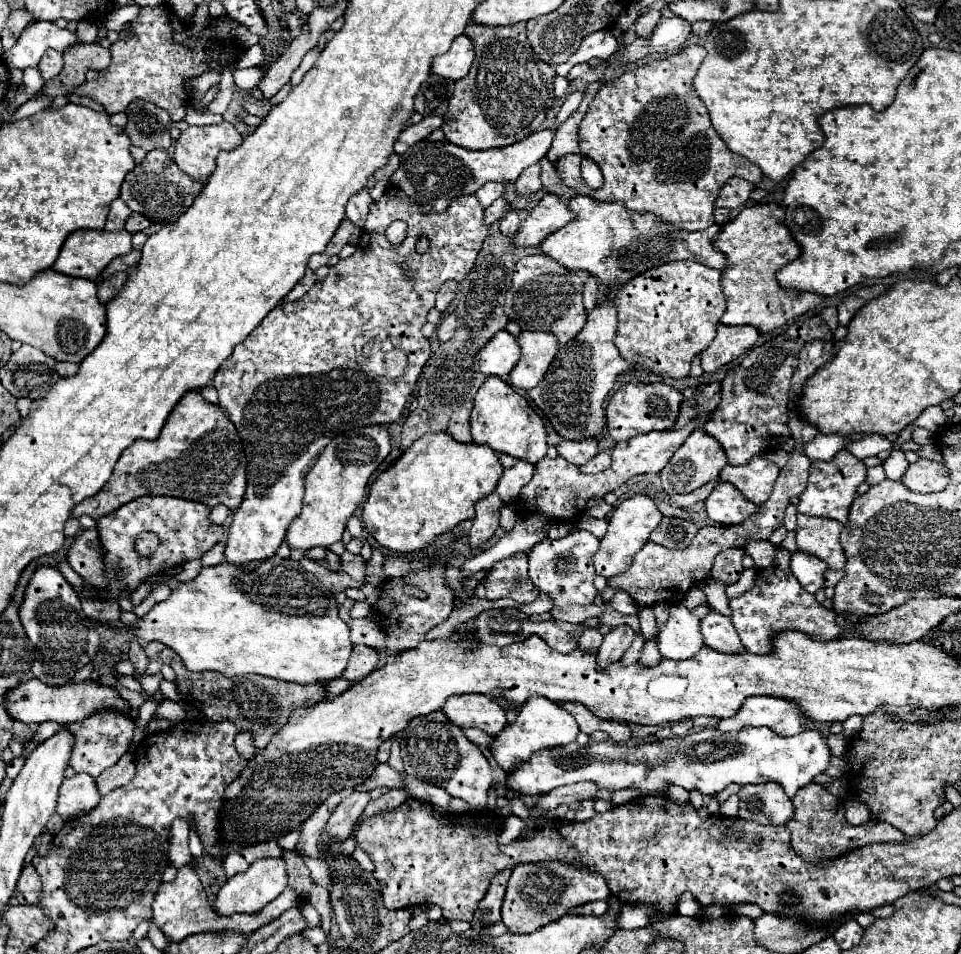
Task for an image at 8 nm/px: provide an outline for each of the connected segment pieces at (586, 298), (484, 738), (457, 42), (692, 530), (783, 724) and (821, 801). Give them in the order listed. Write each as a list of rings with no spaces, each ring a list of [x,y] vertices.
[[[589,278],[589,280],[585,282],[585,290],[583,290],[583,302],[585,302],[587,312],[589,312],[591,308],[595,308],[595,304],[597,304],[597,284],[595,284],[595,280],[593,280],[593,278]]]
[[[465,728],[463,734],[467,734],[467,738],[471,738],[471,742],[475,742],[483,752],[487,752],[487,742],[491,740],[487,734],[483,734],[483,732],[477,730],[477,728]]]
[[[461,34],[461,36],[457,36],[453,40],[449,52],[433,58],[431,72],[437,74],[437,76],[441,76],[441,78],[461,80],[469,72],[471,62],[473,62],[471,40],[465,34]]]
[[[663,516],[659,526],[651,532],[651,542],[665,548],[683,548],[691,544],[691,538],[697,534],[697,526],[691,520]]]
[[[747,698],[739,712],[731,718],[719,720],[719,730],[721,732],[731,732],[731,730],[741,730],[747,726],[765,726],[771,728],[775,734],[783,734],[785,730],[791,730],[791,726],[803,726],[803,716],[791,702],[783,702],[781,698]]]
[[[809,784],[793,798],[795,814],[791,816],[791,822],[785,826],[791,830],[791,848],[797,856],[803,860],[817,864],[821,860],[835,860],[847,852],[853,852],[857,848],[877,844],[877,842],[895,842],[903,844],[907,836],[901,830],[895,830],[893,826],[887,826],[885,822],[867,822],[861,826],[851,826],[845,820],[845,808],[839,798],[829,794],[821,784]]]

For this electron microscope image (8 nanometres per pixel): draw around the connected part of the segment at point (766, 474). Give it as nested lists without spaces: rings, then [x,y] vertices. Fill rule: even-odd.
[[[763,456],[751,458],[749,464],[731,466],[727,464],[721,470],[721,480],[731,482],[743,494],[745,500],[761,506],[771,496],[773,484],[779,476],[779,466]]]

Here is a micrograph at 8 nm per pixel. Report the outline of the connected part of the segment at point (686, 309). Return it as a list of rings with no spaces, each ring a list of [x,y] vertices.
[[[669,262],[643,272],[617,290],[619,326],[615,334],[615,346],[623,360],[659,376],[685,378],[693,358],[697,358],[715,338],[719,318],[725,310],[725,296],[721,292],[721,272],[703,266],[699,262]]]

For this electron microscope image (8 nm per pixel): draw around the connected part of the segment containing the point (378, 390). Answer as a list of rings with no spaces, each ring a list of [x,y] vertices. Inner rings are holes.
[[[389,186],[385,190],[385,194],[371,204],[371,212],[367,216],[367,222],[365,222],[365,228],[363,228],[363,234],[359,238],[359,244],[355,246],[355,252],[345,258],[345,260],[339,260],[335,266],[329,268],[329,274],[325,280],[319,280],[303,298],[295,300],[295,302],[287,302],[287,304],[281,304],[281,306],[275,306],[265,318],[263,322],[243,340],[235,346],[233,354],[219,366],[215,378],[213,378],[213,388],[217,390],[219,394],[219,408],[223,412],[227,412],[229,420],[235,424],[241,440],[243,440],[243,448],[245,448],[245,456],[247,456],[247,492],[245,492],[245,498],[241,502],[241,506],[235,510],[233,514],[233,522],[229,526],[229,536],[227,536],[227,548],[225,548],[225,562],[235,562],[235,564],[243,564],[243,562],[255,562],[255,560],[267,560],[271,558],[277,548],[281,546],[285,534],[287,534],[287,528],[289,524],[293,522],[293,518],[299,516],[299,510],[303,506],[303,494],[305,494],[305,486],[303,486],[303,478],[305,474],[309,472],[309,468],[315,464],[315,460],[319,458],[319,454],[323,452],[323,448],[337,436],[337,434],[343,434],[351,428],[357,428],[357,426],[371,426],[371,424],[383,424],[383,426],[389,426],[391,422],[399,420],[401,414],[403,414],[403,408],[413,392],[413,386],[425,366],[425,362],[429,360],[431,356],[431,344],[429,340],[421,334],[421,328],[423,324],[427,322],[427,314],[429,310],[435,306],[435,294],[439,292],[439,288],[447,282],[447,280],[463,280],[473,264],[475,264],[475,258],[481,250],[481,244],[483,240],[489,236],[489,226],[483,222],[483,206],[479,204],[477,196],[475,194],[469,194],[469,196],[457,196],[451,200],[451,204],[443,210],[443,212],[423,212],[421,206],[417,202],[413,202],[403,190],[399,190],[397,186]],[[393,220],[403,220],[407,224],[407,236],[405,240],[399,244],[399,246],[393,246],[389,244],[387,236],[385,236],[385,230],[387,226],[393,222]],[[419,238],[427,238],[429,240],[429,250],[425,254],[419,254],[415,252],[415,246],[417,246],[417,240]]]

